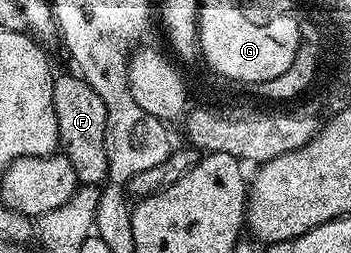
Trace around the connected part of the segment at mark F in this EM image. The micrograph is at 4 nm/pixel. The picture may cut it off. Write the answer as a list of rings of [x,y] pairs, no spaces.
[[[60,74],[53,80],[55,118],[58,119],[60,142],[65,154],[75,169],[77,180],[83,185],[99,186],[108,177],[108,156],[106,155],[105,103],[93,91],[84,78],[74,74]]]

